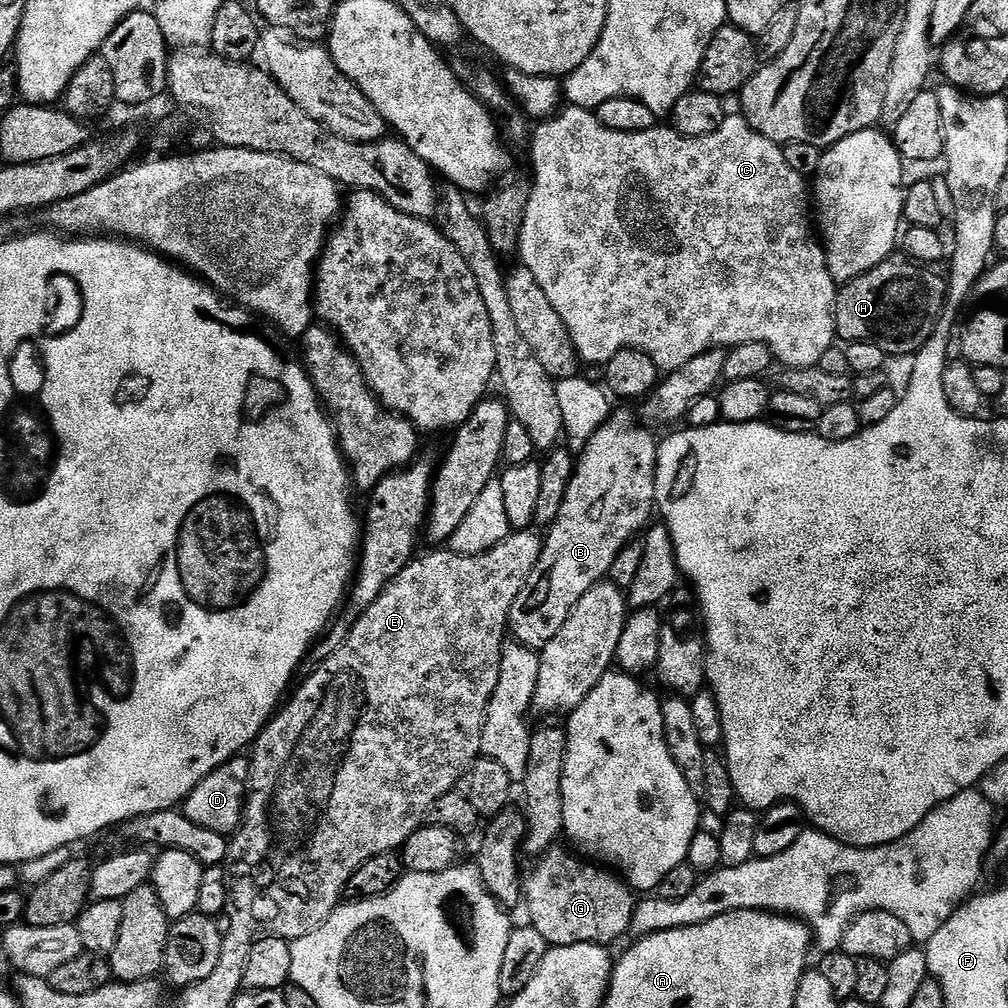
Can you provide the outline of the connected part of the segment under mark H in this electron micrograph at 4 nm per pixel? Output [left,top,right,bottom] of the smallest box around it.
[836,258,948,356]

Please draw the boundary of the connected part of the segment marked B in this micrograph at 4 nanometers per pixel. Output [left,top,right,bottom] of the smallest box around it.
[508,410,658,650]

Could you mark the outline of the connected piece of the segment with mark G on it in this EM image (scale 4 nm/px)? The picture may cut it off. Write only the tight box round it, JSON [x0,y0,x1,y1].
[522,846,637,948]

